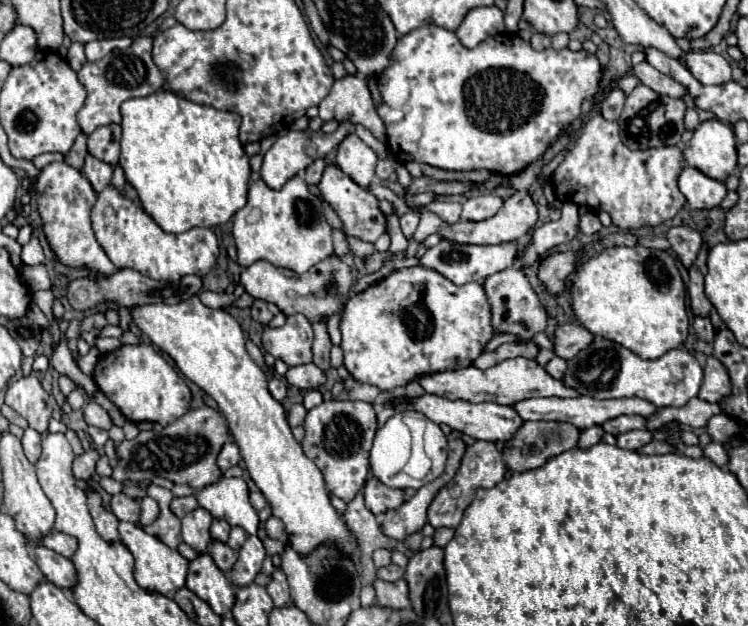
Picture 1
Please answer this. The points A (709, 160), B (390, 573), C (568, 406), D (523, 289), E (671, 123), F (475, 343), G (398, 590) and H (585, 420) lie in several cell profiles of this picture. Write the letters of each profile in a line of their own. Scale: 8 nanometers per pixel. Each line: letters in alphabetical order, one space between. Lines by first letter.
A
B
C H
D
E
F
G

